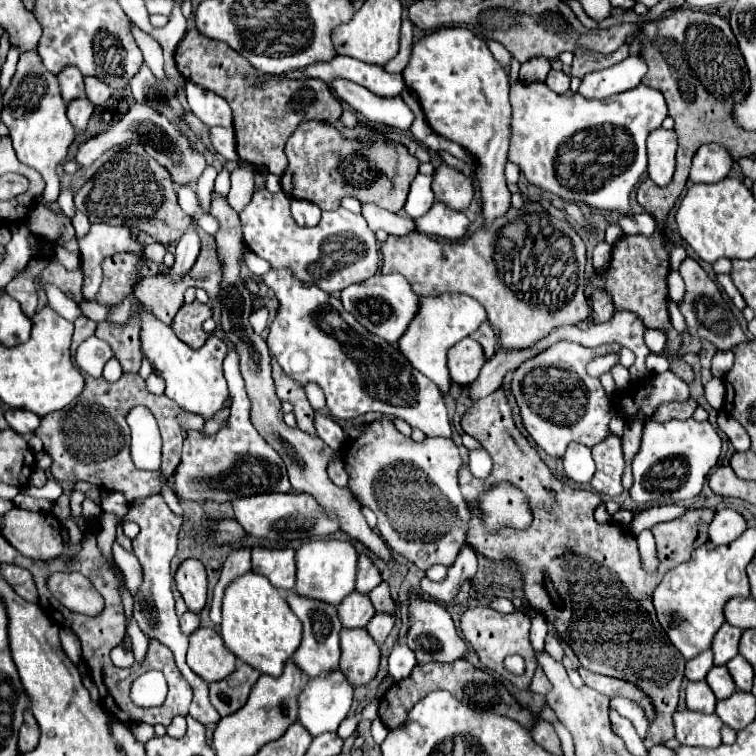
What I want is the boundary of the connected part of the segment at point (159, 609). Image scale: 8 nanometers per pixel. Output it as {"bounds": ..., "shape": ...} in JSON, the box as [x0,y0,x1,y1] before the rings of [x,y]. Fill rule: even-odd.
{"bounds":[125,495,221,725],"shape":[[[153,495],[153,497],[147,497],[147,499],[135,499],[129,505],[129,513],[125,515],[125,521],[135,521],[141,527],[139,535],[133,539],[133,549],[135,549],[135,555],[139,559],[139,563],[143,565],[143,583],[141,583],[141,589],[139,589],[139,593],[135,597],[133,615],[137,619],[137,623],[139,623],[141,631],[147,637],[159,639],[175,655],[177,669],[181,671],[181,675],[185,677],[185,681],[193,689],[193,703],[191,703],[189,715],[193,719],[201,721],[203,725],[217,723],[221,717],[219,717],[219,713],[215,711],[215,707],[209,701],[209,685],[201,677],[197,677],[189,669],[189,665],[185,663],[187,635],[183,635],[183,631],[179,629],[179,617],[175,613],[175,599],[173,599],[173,591],[171,591],[173,579],[171,579],[171,573],[169,573],[169,565],[171,565],[171,559],[173,559],[175,551],[177,551],[177,533],[179,533],[179,527],[181,527],[181,517],[171,513],[171,509],[163,503],[161,495]]]}

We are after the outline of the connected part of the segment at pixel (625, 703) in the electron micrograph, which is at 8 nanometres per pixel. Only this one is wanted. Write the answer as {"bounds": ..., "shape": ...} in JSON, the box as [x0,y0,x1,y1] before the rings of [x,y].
{"bounds":[611,697,649,739],"shape":[[[615,697],[615,699],[611,699],[611,709],[613,709],[613,711],[617,711],[621,717],[631,719],[631,723],[633,723],[633,725],[635,725],[635,729],[637,729],[637,733],[645,739],[647,729],[649,729],[649,721],[645,719],[643,709],[641,709],[639,705],[635,705],[635,703],[633,703],[633,701],[629,701],[629,699]]]}

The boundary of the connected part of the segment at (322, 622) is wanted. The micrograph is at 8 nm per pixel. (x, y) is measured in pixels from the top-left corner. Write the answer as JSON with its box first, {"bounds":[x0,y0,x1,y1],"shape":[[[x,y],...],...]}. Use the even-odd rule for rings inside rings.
{"bounds":[287,593,341,677],"shape":[[[295,593],[287,597],[287,603],[303,623],[303,641],[299,649],[293,653],[295,665],[303,669],[309,677],[319,677],[319,673],[331,673],[331,669],[337,669],[339,667],[339,631],[341,631],[337,609],[323,601],[311,601]]]}

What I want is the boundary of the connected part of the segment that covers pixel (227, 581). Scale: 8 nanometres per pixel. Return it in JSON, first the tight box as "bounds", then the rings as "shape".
{"bounds":[211,549,251,623],"shape":[[[237,549],[231,551],[231,555],[227,557],[223,571],[221,571],[221,579],[215,585],[215,593],[213,593],[213,601],[211,601],[211,621],[213,623],[221,623],[221,601],[223,601],[223,593],[225,589],[241,575],[251,571],[251,551],[249,549]]]}

